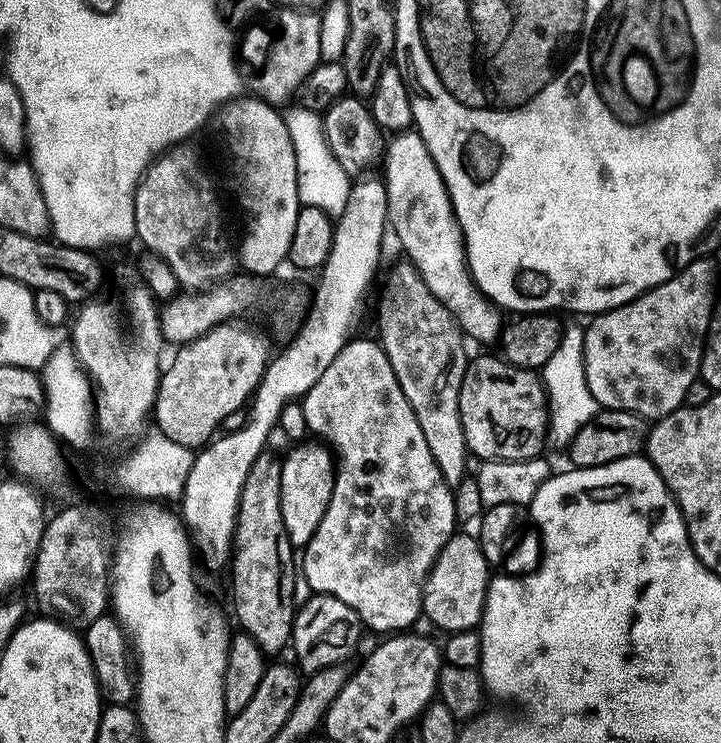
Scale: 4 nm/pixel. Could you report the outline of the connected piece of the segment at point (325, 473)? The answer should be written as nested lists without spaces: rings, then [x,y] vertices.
[[[297,443],[295,445],[297,448],[288,457],[285,455],[282,460],[282,490],[280,491],[282,518],[288,531],[288,541],[296,550],[302,550],[310,542],[310,538],[314,538],[330,506],[330,498],[336,485],[337,465],[334,463],[333,453],[320,444],[306,443]]]

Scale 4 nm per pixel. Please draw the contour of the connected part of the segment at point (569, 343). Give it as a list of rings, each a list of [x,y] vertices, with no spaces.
[[[584,328],[563,329],[560,345],[558,350],[554,350],[554,354],[544,363],[542,369],[542,379],[544,388],[547,392],[548,410],[550,413],[550,440],[560,446],[566,446],[574,438],[574,434],[578,434],[578,430],[582,426],[586,426],[586,422],[590,422],[590,418],[594,418],[598,411],[598,405],[594,394],[590,394],[590,386],[586,382],[586,374],[584,373]]]

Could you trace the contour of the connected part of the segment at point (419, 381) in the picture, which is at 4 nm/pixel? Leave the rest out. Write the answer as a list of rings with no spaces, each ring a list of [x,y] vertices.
[[[403,262],[394,272],[394,280],[384,288],[384,297],[380,300],[380,332],[378,336],[384,353],[388,355],[390,366],[398,378],[398,386],[402,386],[402,394],[406,394],[406,402],[414,410],[418,424],[422,429],[426,444],[434,456],[444,481],[455,488],[466,476],[467,444],[464,428],[461,426],[459,414],[459,390],[462,388],[463,374],[467,370],[469,357],[464,357],[465,337],[456,324],[456,319],[434,298],[434,294],[420,277],[420,273],[410,262]]]

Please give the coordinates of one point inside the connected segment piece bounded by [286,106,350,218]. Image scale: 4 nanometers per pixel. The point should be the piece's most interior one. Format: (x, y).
(321, 181)

